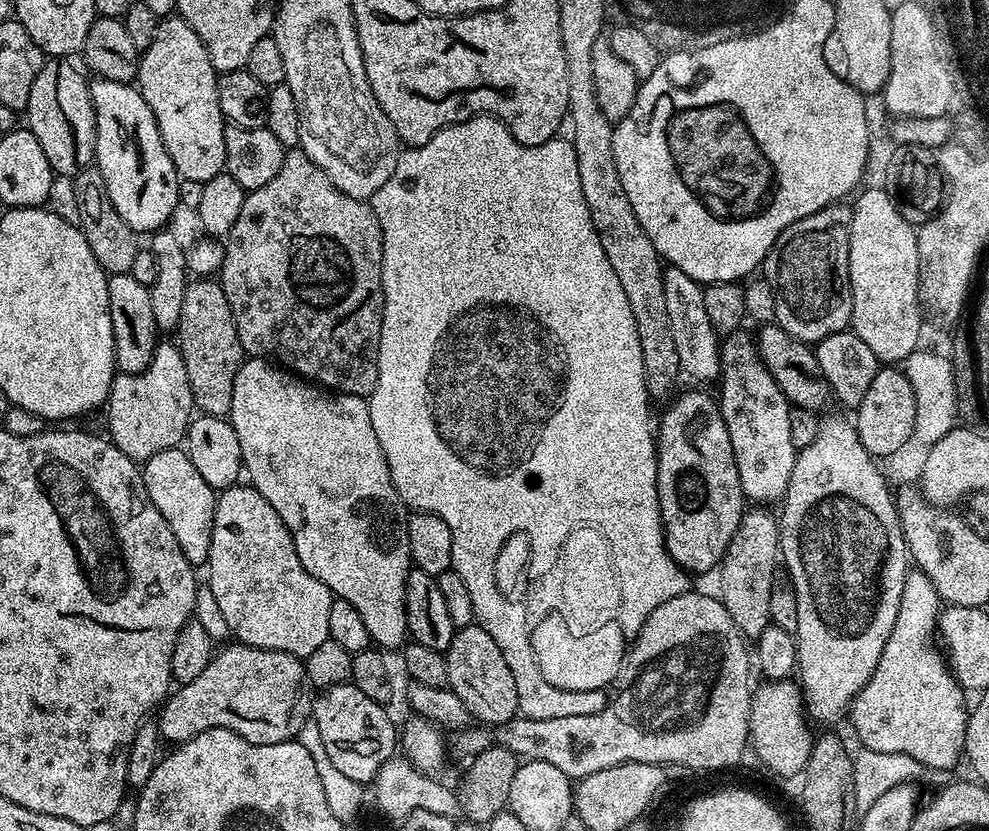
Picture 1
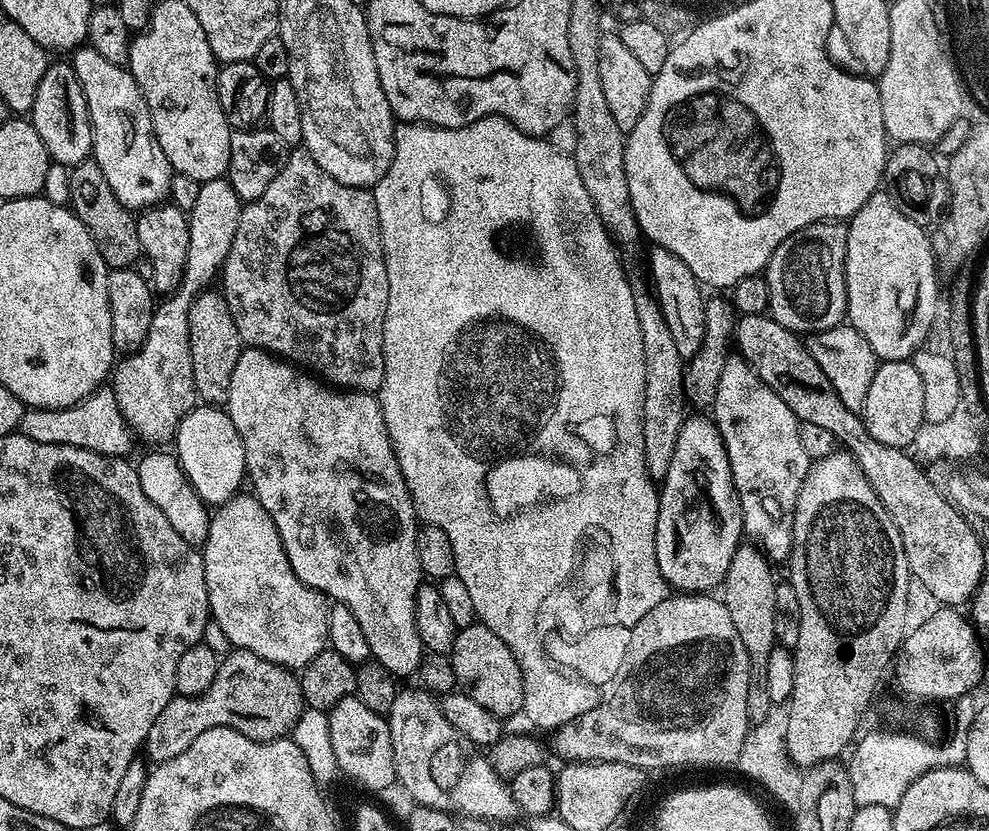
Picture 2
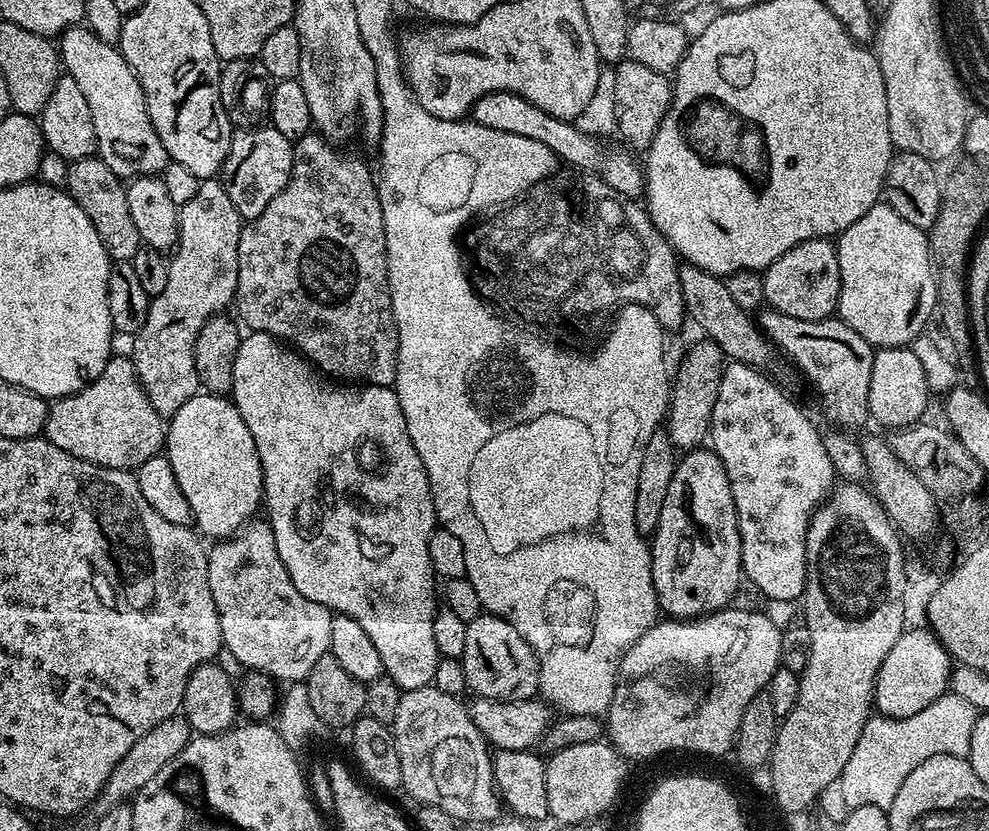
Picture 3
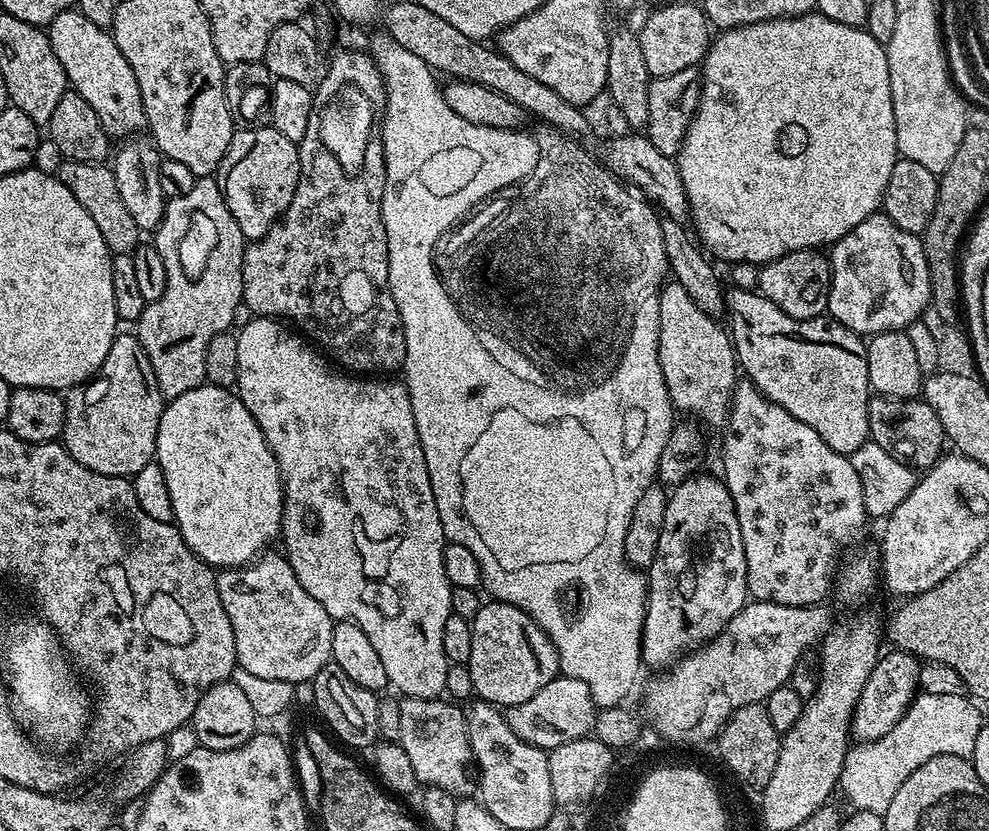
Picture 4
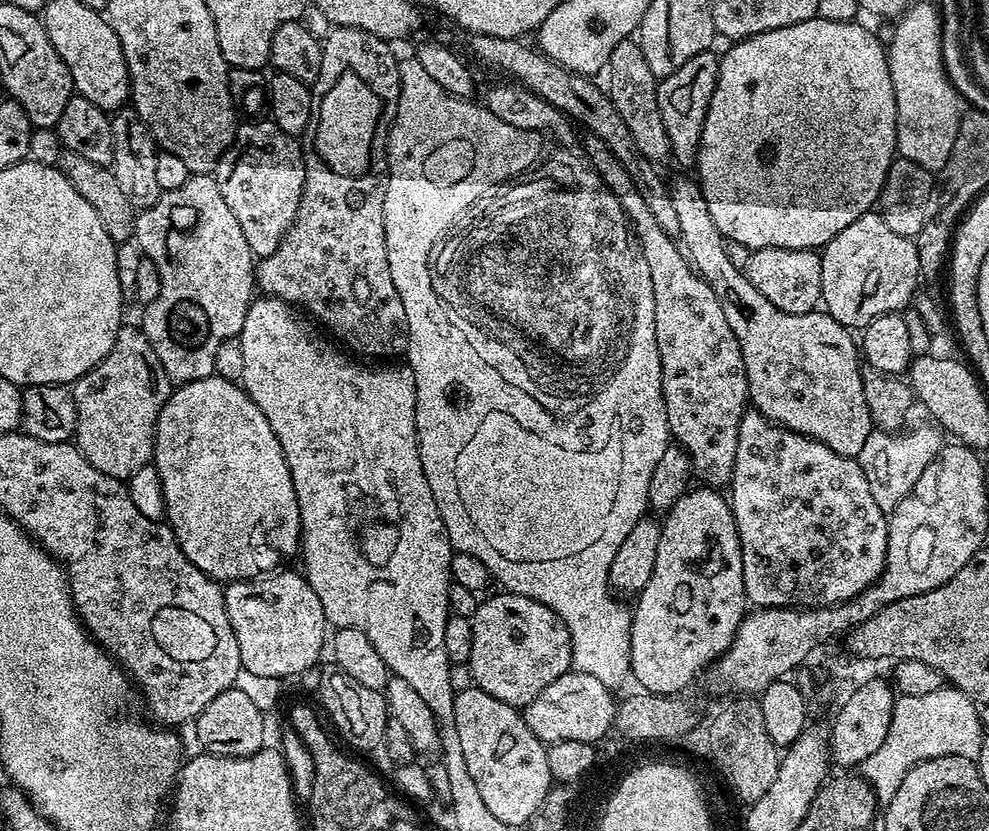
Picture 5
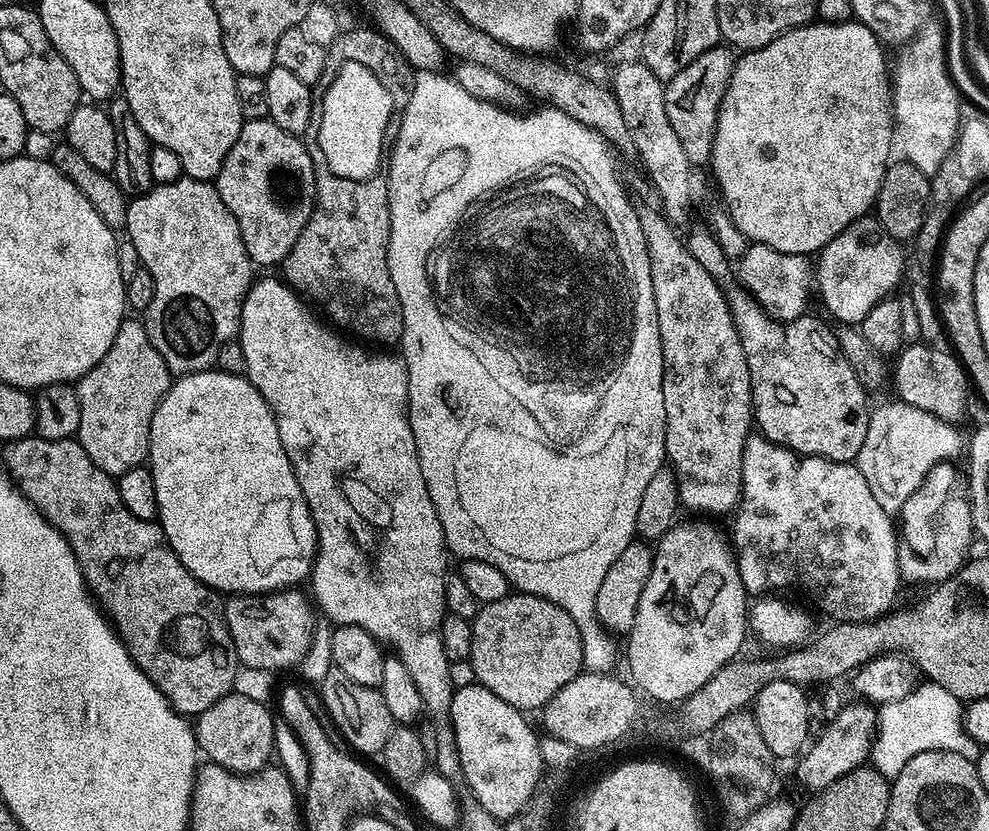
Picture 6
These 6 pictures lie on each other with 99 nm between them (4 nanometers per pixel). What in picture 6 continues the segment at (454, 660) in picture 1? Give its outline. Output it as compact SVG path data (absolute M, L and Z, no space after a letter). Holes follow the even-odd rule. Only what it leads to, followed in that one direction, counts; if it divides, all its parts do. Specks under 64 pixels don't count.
M509 594L498 602L481 604L472 622L472 655L474 674L478 683L488 688L502 702L510 702L510 706L519 708L525 714L543 709L560 690L574 677L580 675L584 668L584 650L582 638L574 618L562 610L554 602L541 596L525 596L523 594Z

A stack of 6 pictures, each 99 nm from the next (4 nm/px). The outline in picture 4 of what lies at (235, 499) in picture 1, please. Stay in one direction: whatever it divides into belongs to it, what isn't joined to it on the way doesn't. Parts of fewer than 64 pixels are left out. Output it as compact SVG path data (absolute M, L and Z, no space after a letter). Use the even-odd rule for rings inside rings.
M280 554L268 555L261 555L242 568L217 571L218 598L222 602L222 610L226 610L226 618L230 618L230 626L234 626L237 665L245 668L253 676L253 681L268 678L297 685L304 680L313 680L318 670L331 661L330 638L334 621L326 610L322 610L319 602L314 602L314 598L302 590L302 582L298 582L287 559Z

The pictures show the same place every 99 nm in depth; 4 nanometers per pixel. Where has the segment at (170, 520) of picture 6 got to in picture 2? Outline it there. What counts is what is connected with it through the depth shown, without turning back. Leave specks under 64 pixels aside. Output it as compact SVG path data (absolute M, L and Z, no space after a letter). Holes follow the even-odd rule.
M197 406L182 418L174 437L174 454L179 458L186 478L194 486L194 490L209 506L219 506L227 502L231 496L241 491L240 483L245 483L248 467L246 466L246 450L242 446L242 438L230 422L227 411L220 406Z

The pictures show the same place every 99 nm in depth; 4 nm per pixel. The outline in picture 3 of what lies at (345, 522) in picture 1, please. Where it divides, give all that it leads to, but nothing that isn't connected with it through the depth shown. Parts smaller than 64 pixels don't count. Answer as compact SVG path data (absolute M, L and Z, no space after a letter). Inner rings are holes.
M249 331L241 339L238 354L234 354L230 399L235 404L238 414L242 414L242 422L250 426L254 446L258 446L258 462L262 462L262 482L264 483L262 504L266 512L268 508L266 523L272 528L274 542L278 546L278 558L282 558L290 574L290 582L294 582L298 594L310 598L310 602L318 602L322 606L331 608L333 613L354 618L354 622L358 622L358 626L362 626L362 630L366 630L366 635L373 640L378 655L382 658L384 675L389 676L403 691L409 692L429 687L434 678L434 670L442 659L438 646L434 646L438 577L430 566L430 534L438 527L438 521L426 466L422 466L422 458L418 458L418 450L414 450L414 442L410 442L410 434L406 430L406 418L402 414L402 406L396 397L395 387L383 388L373 384L345 386L343 383L333 382L283 340L278 340L265 332Z

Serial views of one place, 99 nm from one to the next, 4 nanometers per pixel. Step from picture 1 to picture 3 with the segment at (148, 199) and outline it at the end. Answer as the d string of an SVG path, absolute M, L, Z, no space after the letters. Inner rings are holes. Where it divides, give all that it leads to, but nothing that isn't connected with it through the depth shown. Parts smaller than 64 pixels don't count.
M77 26L60 33L58 51L63 71L78 82L86 103L90 105L100 160L121 178L163 173L165 164L169 163L168 155L162 146L162 138L158 138L150 122L142 86L119 47L102 42L102 38L87 26Z

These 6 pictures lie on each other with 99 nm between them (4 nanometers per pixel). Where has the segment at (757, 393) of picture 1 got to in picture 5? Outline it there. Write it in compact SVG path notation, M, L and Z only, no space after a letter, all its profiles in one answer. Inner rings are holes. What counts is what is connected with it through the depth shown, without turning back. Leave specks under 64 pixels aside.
M745 411L742 422L738 426L738 450L730 481L730 503L736 519L736 529L742 550L742 578L744 579L744 595L749 605L761 608L799 608L811 610L814 608L830 608L854 599L862 594L869 586L879 580L884 572L884 559L888 545L888 516L874 502L874 494L870 494L870 482L866 482L866 474L860 469L859 459L843 456L830 446L820 444L808 436L799 436L789 428L782 428L772 420L766 419L761 412Z

